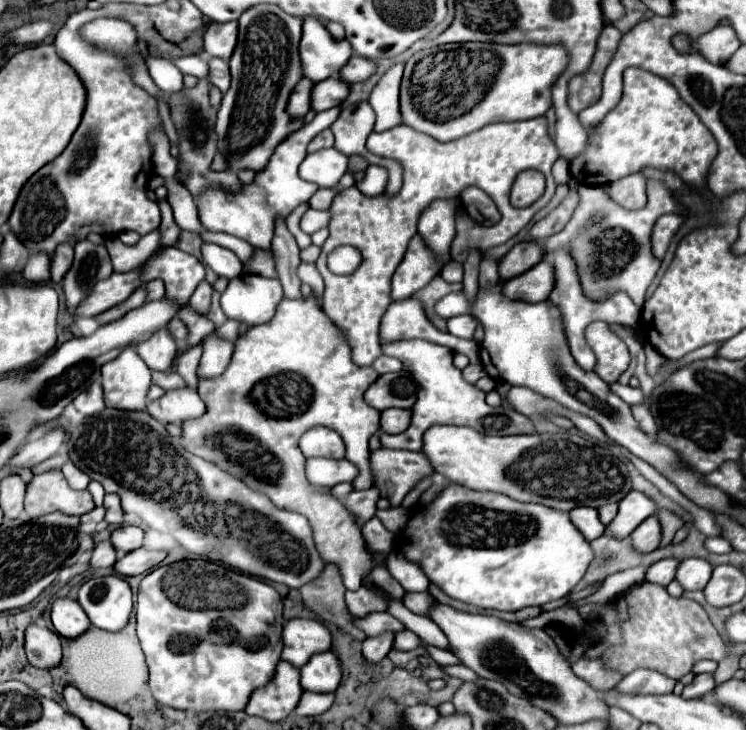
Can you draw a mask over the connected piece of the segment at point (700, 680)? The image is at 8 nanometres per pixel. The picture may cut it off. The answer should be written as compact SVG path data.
M701 673L701 675L697 675L697 677L693 679L693 683L684 687L682 696L686 699L703 697L703 695L707 695L713 687L715 687L713 675L709 675L709 673Z

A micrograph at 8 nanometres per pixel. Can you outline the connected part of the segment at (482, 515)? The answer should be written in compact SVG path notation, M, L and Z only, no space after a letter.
M447 485L425 507L415 507L403 531L395 537L395 551L423 569L427 579L435 583L445 595L493 611L517 611L529 605L543 605L565 597L583 577L593 551L573 529L565 511L549 509L545 505L521 503L503 493L475 491L463 485Z

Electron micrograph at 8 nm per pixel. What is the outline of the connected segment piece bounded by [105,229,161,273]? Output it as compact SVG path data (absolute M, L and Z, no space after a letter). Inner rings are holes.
M151 231L141 237L135 247L123 245L117 237L107 237L105 247L111 255L113 271L119 273L129 272L142 265L145 260L154 252L155 243L161 243L161 231Z

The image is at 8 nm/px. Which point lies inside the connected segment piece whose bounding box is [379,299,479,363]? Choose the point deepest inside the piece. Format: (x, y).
(405, 319)

